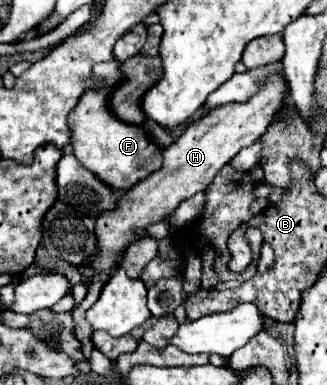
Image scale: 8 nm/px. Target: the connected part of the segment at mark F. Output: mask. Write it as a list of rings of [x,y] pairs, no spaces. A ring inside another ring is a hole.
[[[120,60],[112,62],[100,62],[94,64],[92,76],[96,80],[104,82],[104,88],[88,88],[84,96],[80,96],[80,104],[72,110],[72,136],[70,146],[72,154],[80,160],[84,168],[98,174],[108,186],[114,190],[128,190],[136,186],[140,180],[148,178],[150,172],[156,172],[162,166],[162,148],[152,142],[148,132],[142,126],[136,124],[124,124],[122,120],[116,120],[112,112],[108,112],[108,92],[124,80],[124,74],[120,72]]]

